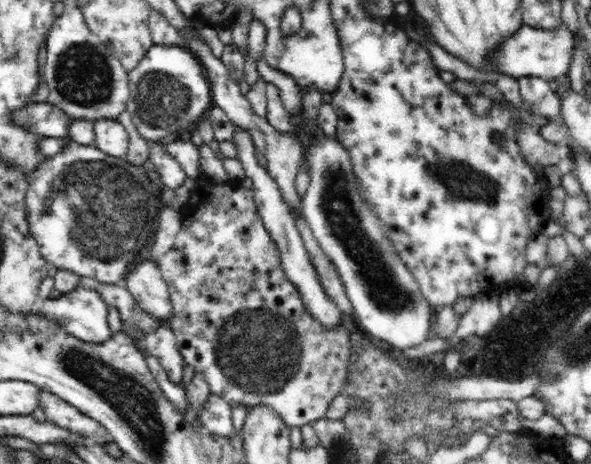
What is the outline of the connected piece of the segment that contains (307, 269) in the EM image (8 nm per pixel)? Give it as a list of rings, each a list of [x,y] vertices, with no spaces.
[[[239,126],[235,127],[236,129],[232,141],[238,152],[237,159],[241,161],[245,169],[246,177],[251,177],[253,181],[252,190],[255,205],[257,206],[257,213],[261,216],[264,226],[273,238],[273,241],[277,244],[285,275],[293,282],[293,285],[296,285],[308,312],[311,313],[315,319],[318,319],[325,329],[333,329],[333,327],[337,325],[346,324],[347,321],[342,311],[323,291],[323,286],[321,286],[321,282],[319,282],[319,276],[317,276],[315,272],[315,267],[313,267],[311,258],[309,258],[309,254],[305,249],[303,238],[296,228],[294,217],[290,212],[289,206],[283,199],[278,183],[270,176],[268,170],[257,162],[257,157],[255,156],[257,147],[251,139],[251,136],[249,136],[249,132],[243,130],[243,128],[239,128]]]

